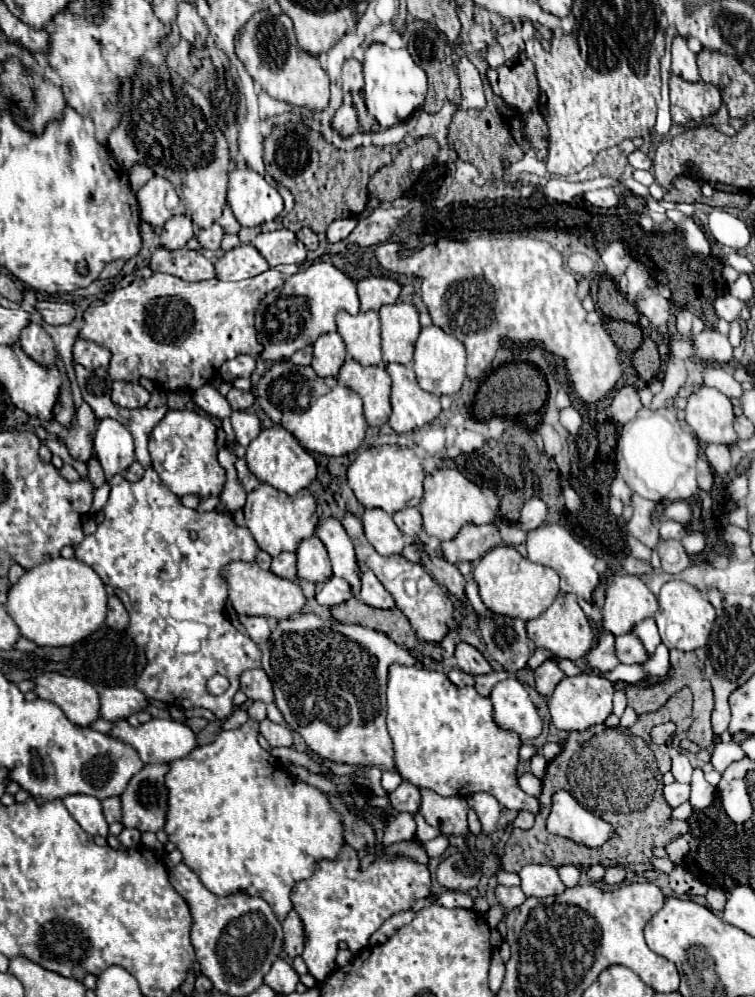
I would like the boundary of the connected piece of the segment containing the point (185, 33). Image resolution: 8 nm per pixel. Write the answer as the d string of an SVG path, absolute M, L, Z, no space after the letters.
M180 1L178 3L178 15L176 15L176 23L180 29L180 35L190 41L196 49L204 47L206 39L208 39L208 27L202 21L202 17L198 15L196 7L188 1Z

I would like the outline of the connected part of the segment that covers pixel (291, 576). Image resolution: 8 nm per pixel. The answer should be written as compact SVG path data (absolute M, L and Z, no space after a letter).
M280 553L272 559L270 571L282 579L294 581L296 579L296 553Z

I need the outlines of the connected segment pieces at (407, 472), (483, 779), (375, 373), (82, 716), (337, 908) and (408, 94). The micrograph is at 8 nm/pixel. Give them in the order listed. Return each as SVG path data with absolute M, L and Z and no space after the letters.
M400 445L370 447L362 451L348 467L348 485L354 491L356 499L366 509L378 507L390 515L422 499L424 495L422 481L424 481L424 469L422 469L420 459L416 457L412 449L400 447Z
M392 665L388 677L388 733L394 741L394 763L400 775L418 785L436 791L438 795L472 795L486 791L494 795L500 805L510 811L530 811L538 815L542 805L536 797L526 795L514 781L514 771L518 767L518 749L522 741L514 733L498 729L492 719L490 699L482 697L474 687L456 687L450 679L434 669L414 669Z
M346 359L338 383L354 389L364 401L364 417L368 425L384 425L390 417L390 375L386 363L360 365L354 359Z
M42 673L32 681L36 697L56 703L72 723L88 727L98 719L98 691L90 683L60 673Z
M342 843L336 859L320 859L312 877L302 879L292 887L292 905L302 919L306 933L302 959L308 965L308 971L318 981L328 979L336 969L336 953L342 941L358 955L368 947L370 937L390 915L409 910L416 901L426 899L430 895L430 885L428 867L406 855L384 855L368 869L360 869L356 849Z
M372 43L366 49L362 65L364 65L364 79L366 79L366 85L364 85L366 107L368 107L368 113L376 117L382 129L388 129L408 119L424 105L424 97L428 89L426 73L412 61L406 47L390 49L382 43Z

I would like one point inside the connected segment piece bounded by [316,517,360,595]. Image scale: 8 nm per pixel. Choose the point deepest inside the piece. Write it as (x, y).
(340, 548)

